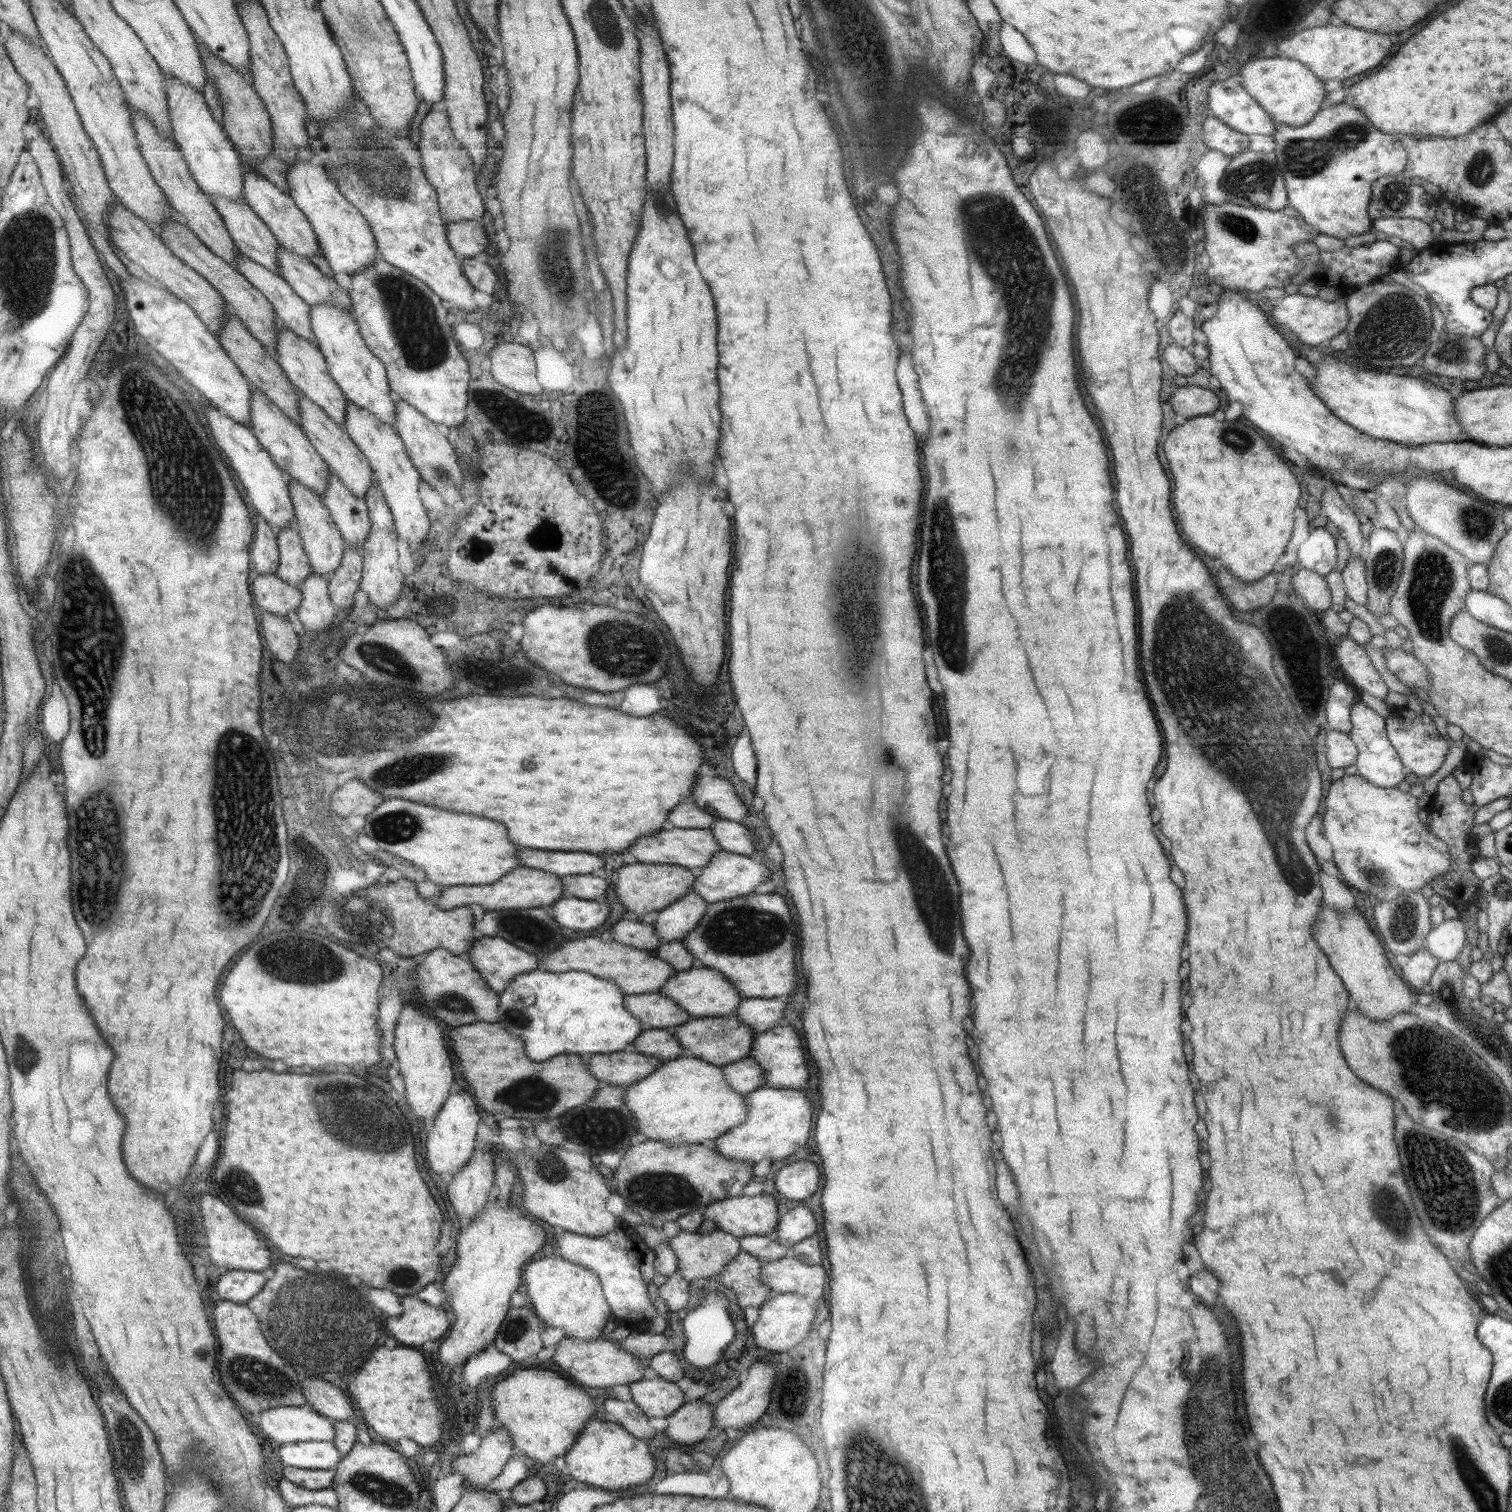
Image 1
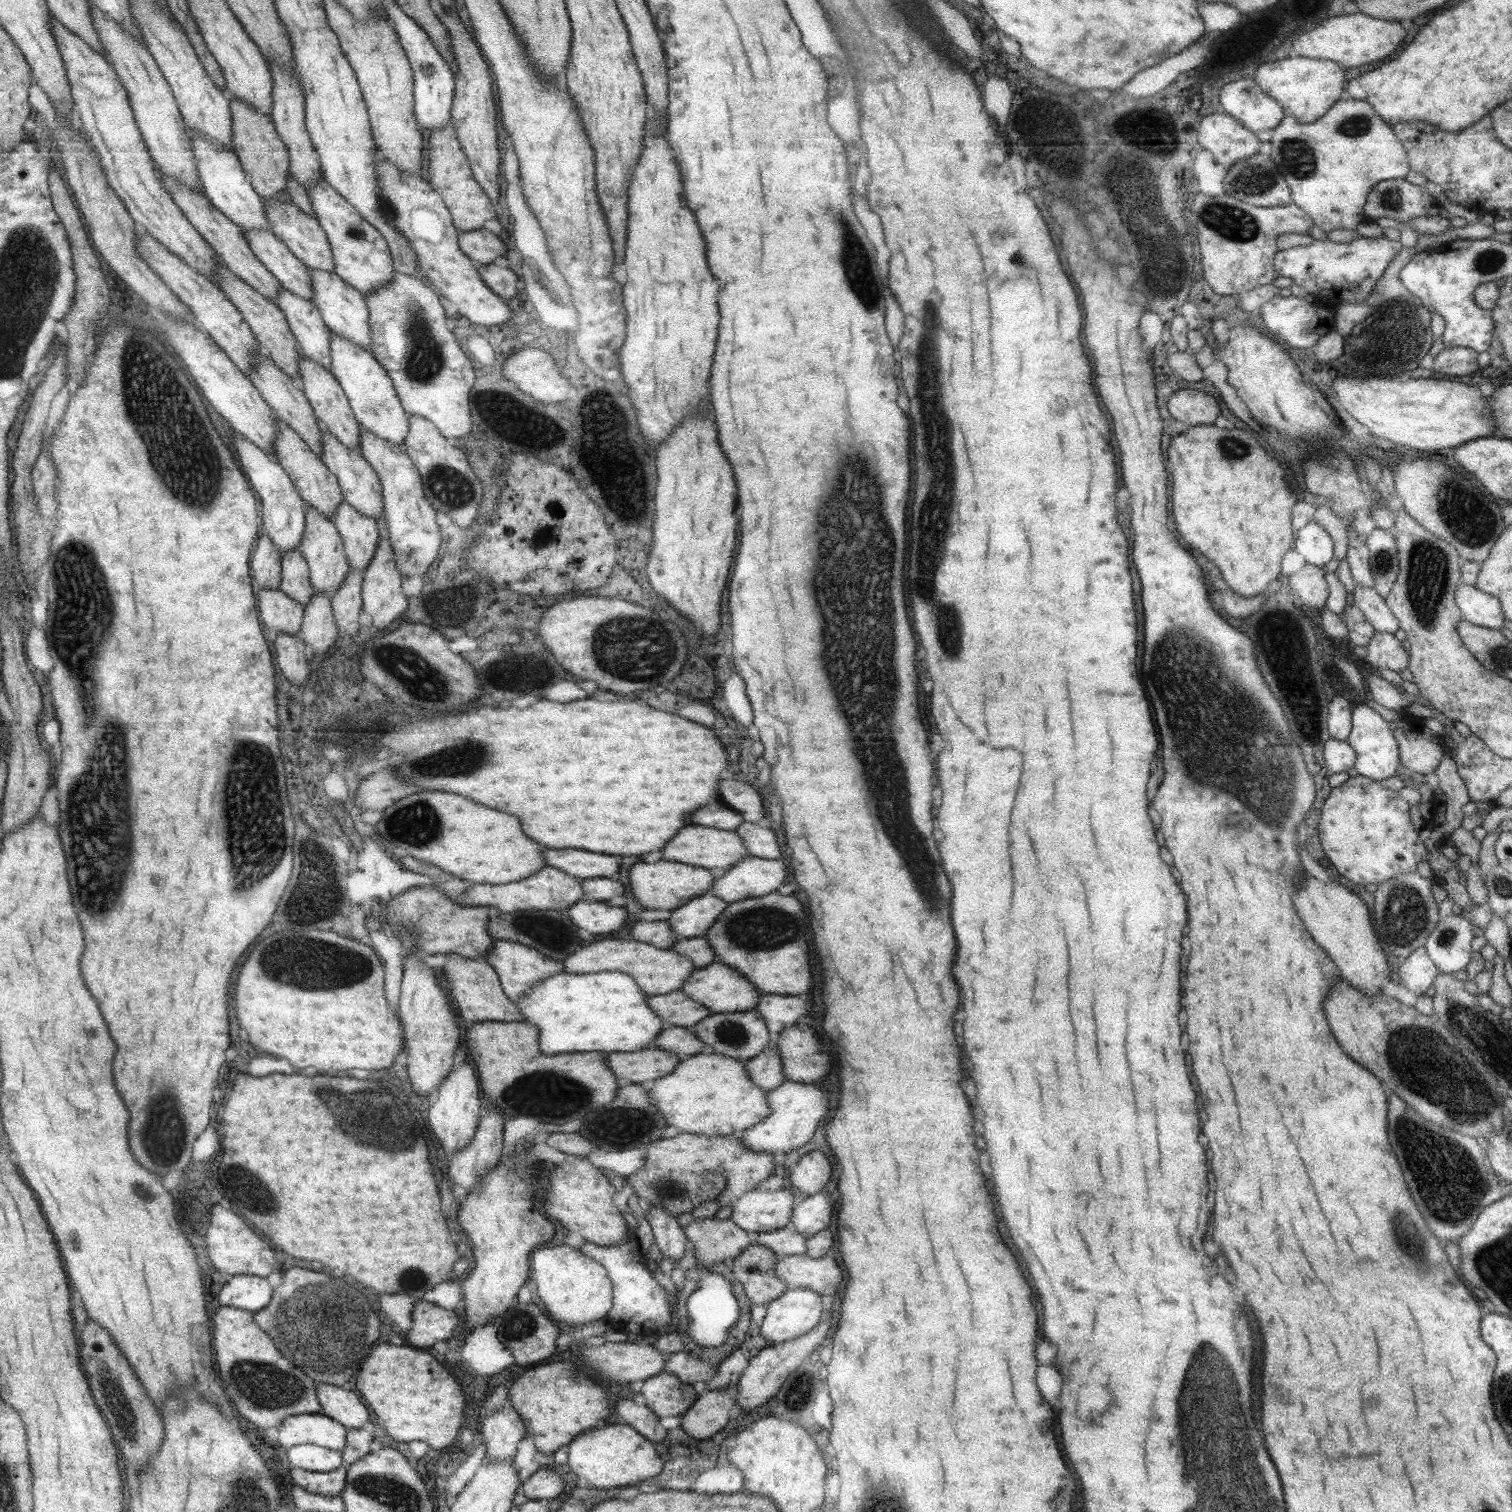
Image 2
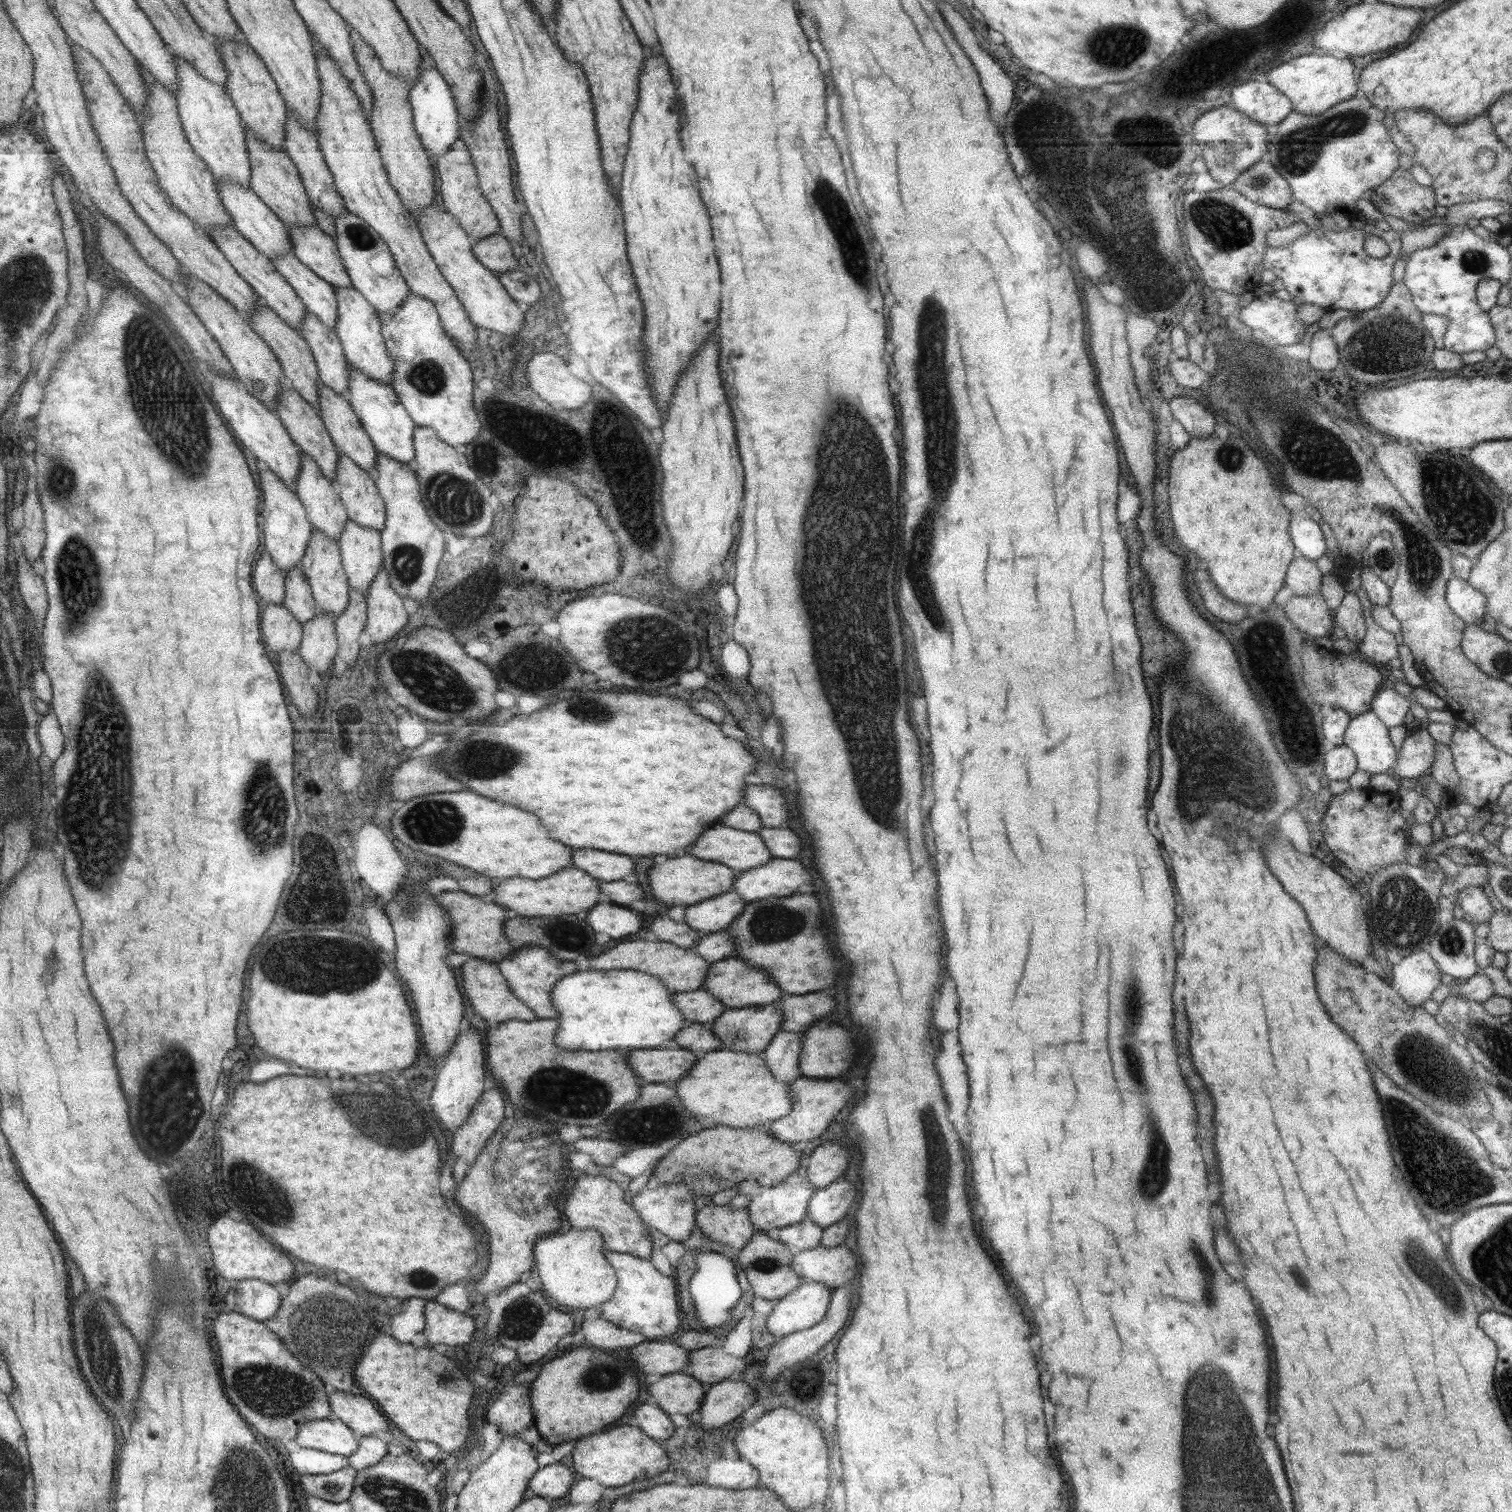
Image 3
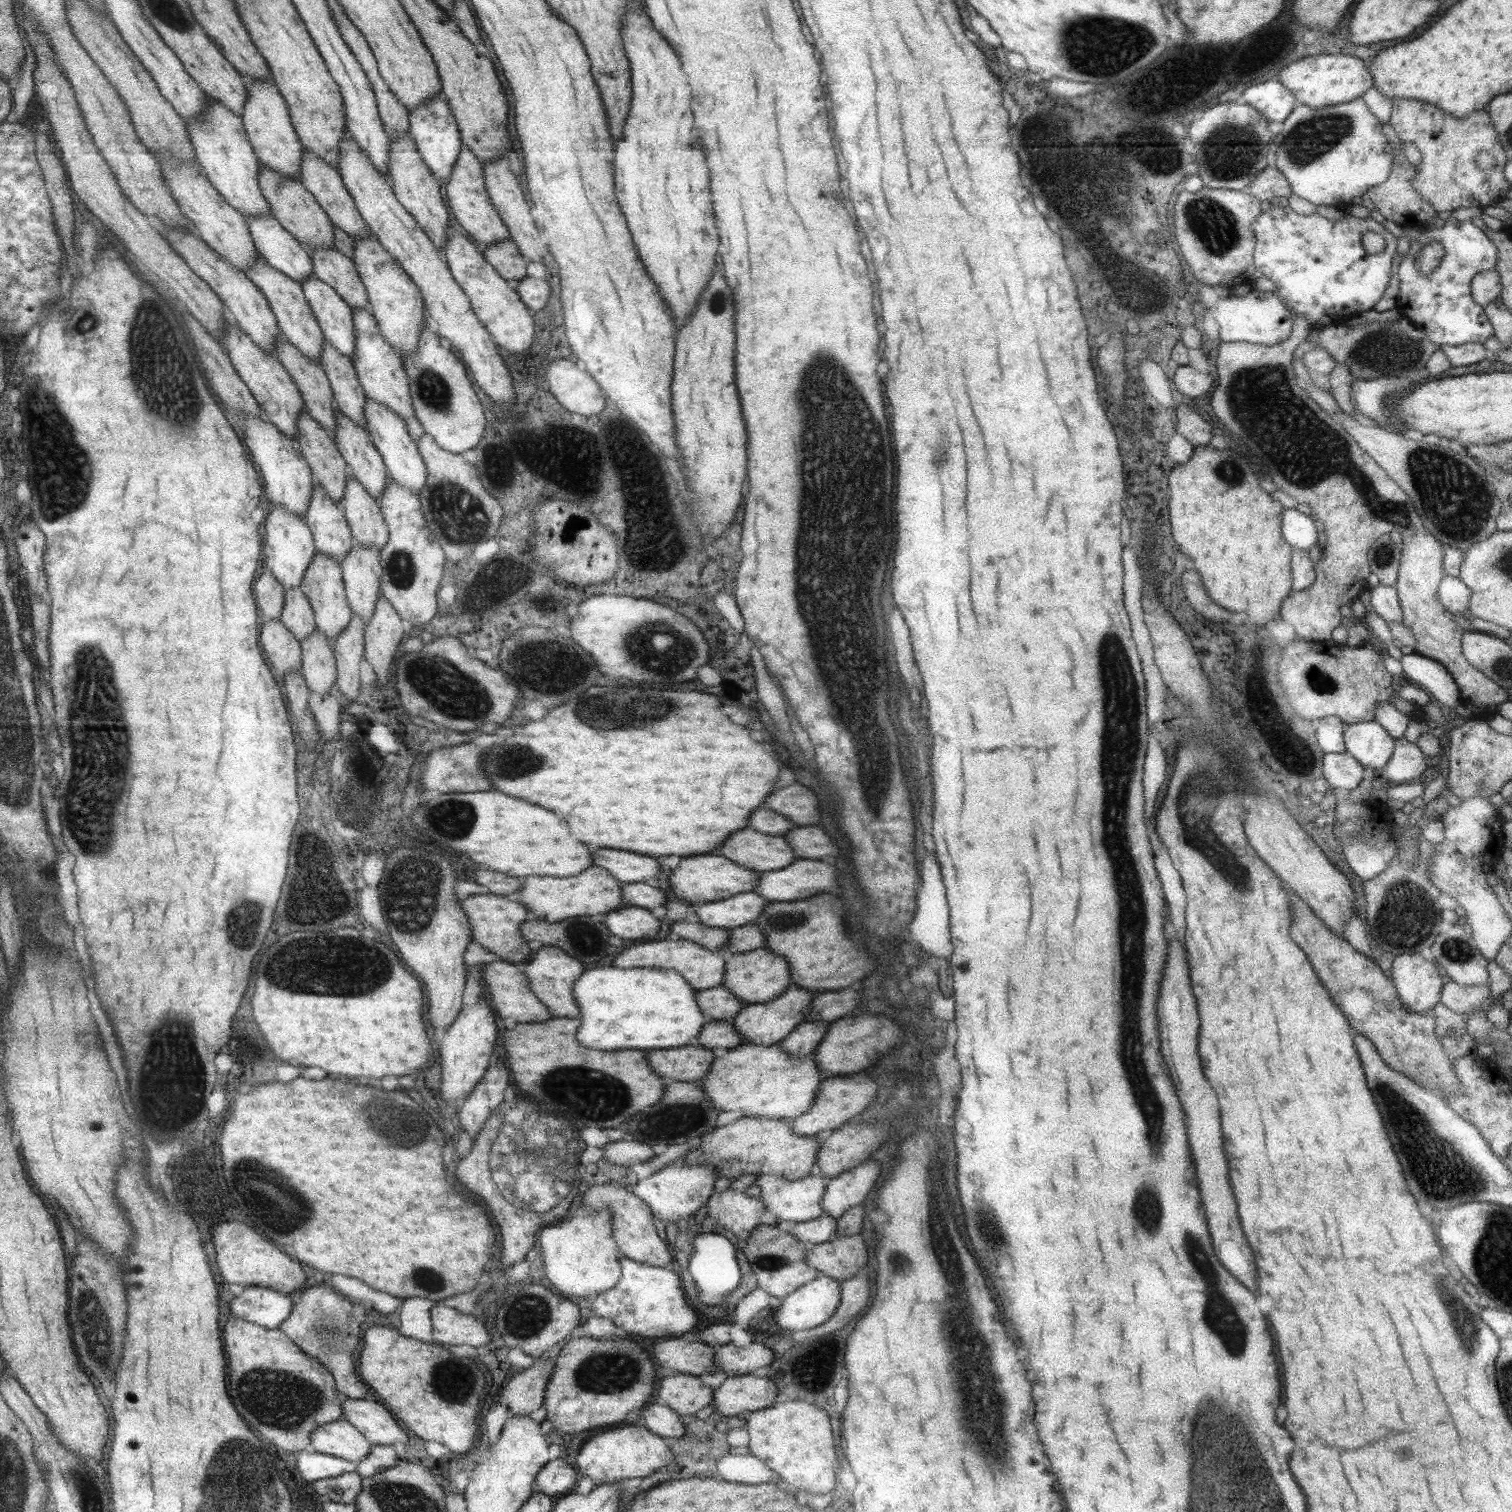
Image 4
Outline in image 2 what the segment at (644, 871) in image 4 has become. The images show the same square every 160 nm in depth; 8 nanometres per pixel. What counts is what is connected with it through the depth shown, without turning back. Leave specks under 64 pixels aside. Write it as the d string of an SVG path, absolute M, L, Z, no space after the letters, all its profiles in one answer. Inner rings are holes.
M543 848L543 860L547 866L553 866L561 872L575 878L595 878L595 876L611 876L619 868L617 856L597 854L597 852L583 852L575 848Z

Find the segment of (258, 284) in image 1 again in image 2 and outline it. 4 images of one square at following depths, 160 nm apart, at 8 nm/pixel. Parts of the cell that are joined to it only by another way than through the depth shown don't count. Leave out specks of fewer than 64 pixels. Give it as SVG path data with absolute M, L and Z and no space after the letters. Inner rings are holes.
M283 287L278 288L274 303L283 311L300 353L330 372L328 338L331 331L325 326L313 303Z

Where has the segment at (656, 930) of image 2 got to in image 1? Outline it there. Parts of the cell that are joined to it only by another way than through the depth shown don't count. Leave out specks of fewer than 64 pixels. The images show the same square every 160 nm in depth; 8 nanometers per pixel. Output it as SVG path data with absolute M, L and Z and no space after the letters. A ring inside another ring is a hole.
M619 920L609 930L613 941L631 948L653 952L661 940L654 933L651 924L642 924L640 920Z

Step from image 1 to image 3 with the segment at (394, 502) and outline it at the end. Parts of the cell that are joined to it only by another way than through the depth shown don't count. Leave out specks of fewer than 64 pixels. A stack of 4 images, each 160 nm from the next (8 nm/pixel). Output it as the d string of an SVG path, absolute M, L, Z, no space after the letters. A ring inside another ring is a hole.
M377 453L374 464L373 479L378 493L384 502L385 524L379 531L381 539L382 567L387 572L391 588L402 596L411 598L417 603L423 602L428 596L429 587L435 584L435 577L439 569L439 561L444 549L443 532L433 524L430 516L423 506L419 492L419 481L411 469L412 465L399 462L390 456Z

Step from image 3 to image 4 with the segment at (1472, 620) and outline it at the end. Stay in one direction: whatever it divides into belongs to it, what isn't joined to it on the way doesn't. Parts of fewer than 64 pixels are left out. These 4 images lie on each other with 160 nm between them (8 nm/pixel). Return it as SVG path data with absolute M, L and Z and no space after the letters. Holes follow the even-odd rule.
M1444 575L1439 581L1437 600L1456 618L1461 617L1461 613L1468 609L1471 595L1471 589L1459 577Z

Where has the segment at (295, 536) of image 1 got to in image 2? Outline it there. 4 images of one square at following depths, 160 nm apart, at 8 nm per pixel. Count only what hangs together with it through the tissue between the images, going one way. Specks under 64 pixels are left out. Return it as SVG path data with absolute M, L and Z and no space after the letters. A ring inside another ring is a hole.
M298 548L285 551L280 557L279 590L301 606L316 591L308 577L308 566Z

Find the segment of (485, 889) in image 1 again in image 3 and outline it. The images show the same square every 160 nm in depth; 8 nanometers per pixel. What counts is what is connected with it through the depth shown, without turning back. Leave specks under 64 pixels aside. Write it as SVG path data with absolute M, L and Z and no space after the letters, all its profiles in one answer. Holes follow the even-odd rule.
M563 868L549 876L537 880L527 878L507 878L495 881L486 898L499 906L511 909L513 915L519 916L553 916L558 914L575 914L588 911L598 902L597 880L591 880L585 872L577 868Z

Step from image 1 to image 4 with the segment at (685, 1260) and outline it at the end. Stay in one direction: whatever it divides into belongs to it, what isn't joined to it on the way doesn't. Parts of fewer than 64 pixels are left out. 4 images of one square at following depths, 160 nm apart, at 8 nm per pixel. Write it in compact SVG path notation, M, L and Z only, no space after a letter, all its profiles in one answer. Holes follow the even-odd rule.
M730 1188L719 1194L713 1192L705 1205L706 1217L737 1236L739 1242L749 1237L759 1225L759 1216L765 1211L760 1199L737 1193Z

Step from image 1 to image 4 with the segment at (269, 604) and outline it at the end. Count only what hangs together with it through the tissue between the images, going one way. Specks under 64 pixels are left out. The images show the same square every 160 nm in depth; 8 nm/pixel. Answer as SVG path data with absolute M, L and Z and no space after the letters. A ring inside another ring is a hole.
M262 619L258 644L261 644L264 659L271 664L271 668L283 675L289 671L300 670L300 641L279 619Z

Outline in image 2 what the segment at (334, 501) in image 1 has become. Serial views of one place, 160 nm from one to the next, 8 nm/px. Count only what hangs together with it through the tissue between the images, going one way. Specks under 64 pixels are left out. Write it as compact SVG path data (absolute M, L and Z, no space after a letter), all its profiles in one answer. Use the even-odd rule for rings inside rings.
M341 499L331 521L342 538L348 565L363 570L376 549L378 532L375 518L361 515Z

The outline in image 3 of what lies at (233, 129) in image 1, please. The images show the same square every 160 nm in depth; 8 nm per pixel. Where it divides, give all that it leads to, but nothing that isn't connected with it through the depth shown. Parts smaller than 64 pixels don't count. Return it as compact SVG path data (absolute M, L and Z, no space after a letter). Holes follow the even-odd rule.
M245 130L244 143L250 164L250 189L263 201L265 206L283 221L291 225L316 225L313 208L305 194L299 173L287 153L278 151L274 146L263 142L253 131Z

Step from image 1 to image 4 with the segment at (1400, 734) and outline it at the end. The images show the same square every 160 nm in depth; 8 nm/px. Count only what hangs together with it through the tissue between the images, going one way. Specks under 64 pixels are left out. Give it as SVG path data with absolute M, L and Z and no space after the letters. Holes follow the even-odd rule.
M1403 737L1395 739L1391 758L1378 770L1378 775L1388 780L1392 786L1413 783L1425 770L1425 757L1415 743Z

